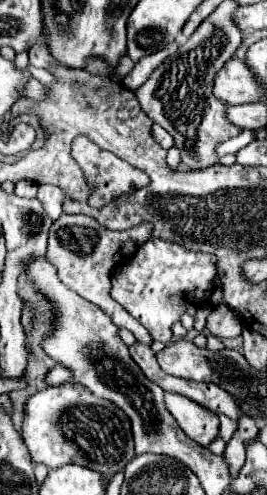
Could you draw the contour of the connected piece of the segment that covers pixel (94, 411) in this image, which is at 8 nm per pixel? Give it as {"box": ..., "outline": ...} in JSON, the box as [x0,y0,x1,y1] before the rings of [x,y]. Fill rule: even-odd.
{"box":[22,383,134,475],"outline":[[[64,383],[34,393],[24,405],[22,441],[34,463],[58,469],[68,463],[90,467],[102,475],[114,475],[134,457],[130,421],[122,409],[106,399],[96,399],[86,387]]]}

